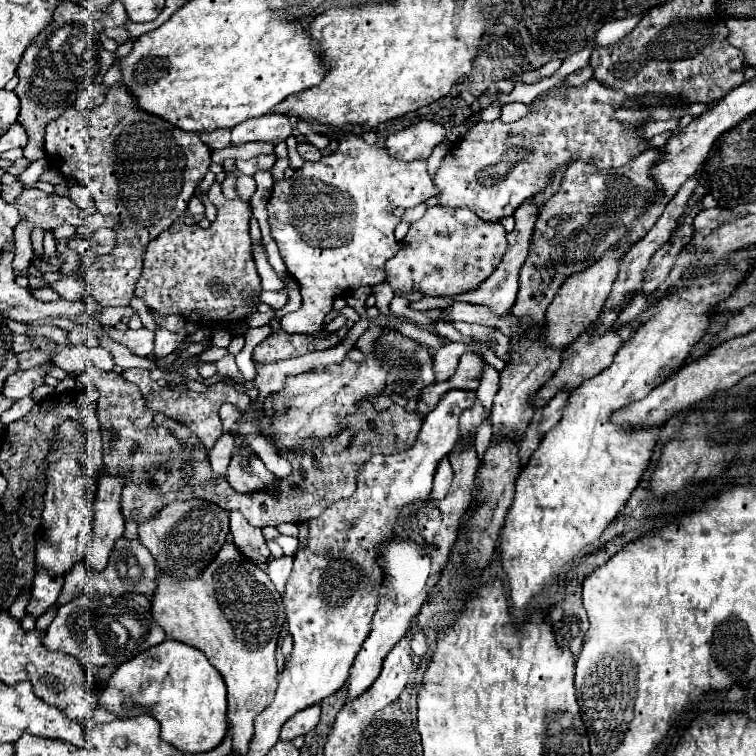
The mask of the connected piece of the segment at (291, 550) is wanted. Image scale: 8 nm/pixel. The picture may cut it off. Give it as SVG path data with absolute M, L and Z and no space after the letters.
M280 535L276 542L283 549L285 555L293 555L298 548L298 538L292 536Z

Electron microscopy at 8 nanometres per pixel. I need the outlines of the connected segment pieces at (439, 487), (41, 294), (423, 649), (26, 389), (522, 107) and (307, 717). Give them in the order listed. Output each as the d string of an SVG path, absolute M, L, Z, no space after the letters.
M444 458L438 466L438 472L434 474L434 496L430 496L430 500L442 500L448 494L450 484L452 484L452 466Z
M47 285L40 289L29 288L28 290L34 297L44 302L50 302L60 299L59 295L51 288L50 285Z
M414 632L414 644L412 644L412 652L422 658L426 652L428 652L428 642L426 642L426 636L422 632Z
M40 366L28 368L28 370L20 370L20 372L16 372L10 380L6 380L2 394L4 394L4 396L10 396L12 400L20 400L20 398L28 396L34 388L42 386L46 374L48 374L48 372L42 370Z
M509 103L501 110L499 119L504 123L512 123L531 113L530 105L524 103Z
M312 704L310 708L304 708L302 712L296 712L290 720L284 722L280 738L282 740L294 740L296 736L306 736L320 720L320 704Z

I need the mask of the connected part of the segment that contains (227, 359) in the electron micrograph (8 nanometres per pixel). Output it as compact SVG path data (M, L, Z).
M226 354L224 358L220 358L220 360L214 362L214 364L216 364L220 376L232 376L238 384L244 384L244 382L246 382L246 380L240 376L240 370L238 370L238 366L236 366L232 354Z

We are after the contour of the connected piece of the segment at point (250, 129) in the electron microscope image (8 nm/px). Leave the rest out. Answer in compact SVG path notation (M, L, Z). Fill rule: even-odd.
M266 114L266 116L258 116L254 120L244 120L242 124L232 128L232 144L240 146L252 140L264 140L264 142L272 142L278 144L282 140L286 140L292 134L292 124L286 116L280 114Z

